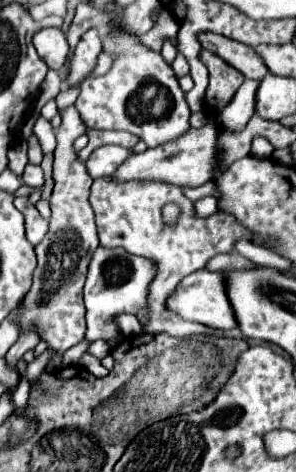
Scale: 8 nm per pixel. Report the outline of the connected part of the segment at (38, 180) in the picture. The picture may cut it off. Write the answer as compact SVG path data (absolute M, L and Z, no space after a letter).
M28 163L25 166L22 179L25 185L30 187L40 187L44 183L44 174L40 165Z

